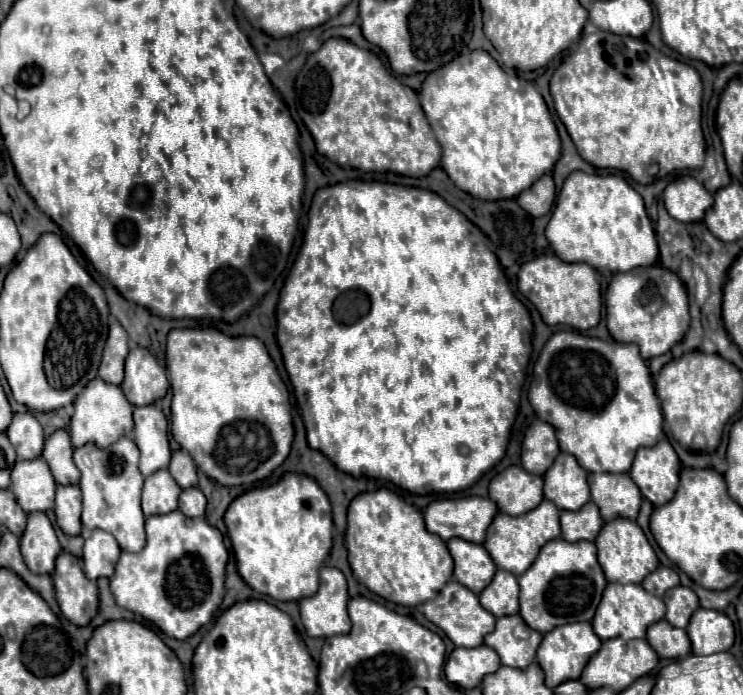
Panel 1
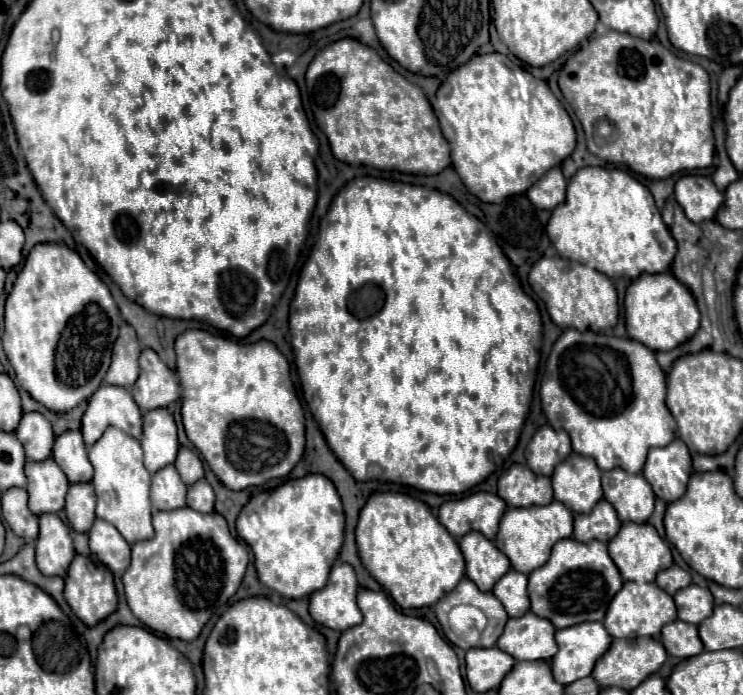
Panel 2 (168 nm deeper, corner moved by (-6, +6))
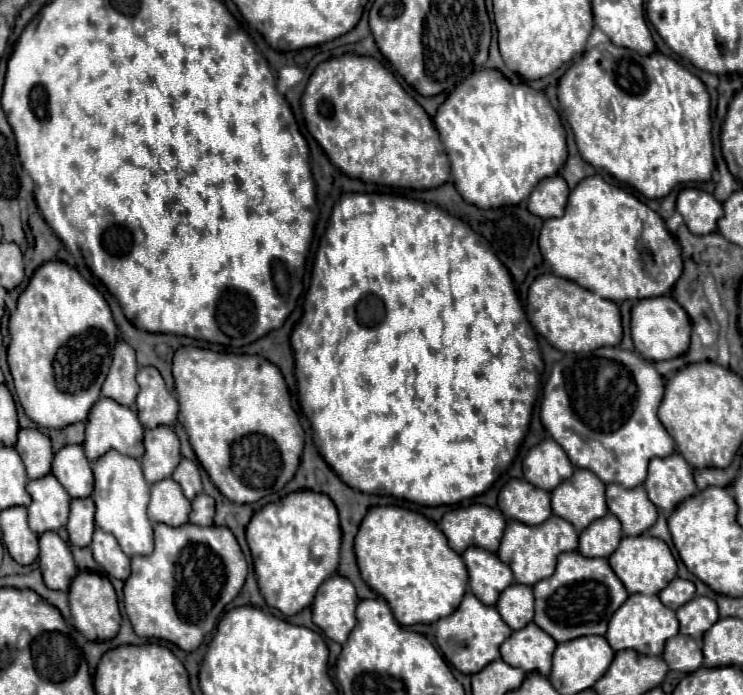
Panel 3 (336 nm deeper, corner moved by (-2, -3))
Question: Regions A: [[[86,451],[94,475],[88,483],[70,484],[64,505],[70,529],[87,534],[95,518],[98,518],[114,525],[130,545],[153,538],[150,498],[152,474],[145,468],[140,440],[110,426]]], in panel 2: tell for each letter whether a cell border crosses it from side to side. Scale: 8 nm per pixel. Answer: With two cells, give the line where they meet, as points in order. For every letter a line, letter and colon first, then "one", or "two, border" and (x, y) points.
A: two, border (90, 481), (95, 494), (96, 517)

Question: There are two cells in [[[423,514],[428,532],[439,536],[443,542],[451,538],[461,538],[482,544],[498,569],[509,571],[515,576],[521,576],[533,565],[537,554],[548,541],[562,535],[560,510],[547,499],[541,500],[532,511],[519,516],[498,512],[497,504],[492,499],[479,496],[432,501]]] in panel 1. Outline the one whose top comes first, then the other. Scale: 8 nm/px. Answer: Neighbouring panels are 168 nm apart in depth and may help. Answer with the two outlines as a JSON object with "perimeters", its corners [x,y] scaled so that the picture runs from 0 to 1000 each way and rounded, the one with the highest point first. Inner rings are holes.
{"perimeters":[[[[630,714],[619,718],[581,721],[569,740],[575,764],[591,771],[596,780],[607,774],[620,774],[634,781],[649,783],[653,780],[654,764],[668,738],[670,738],[669,725],[662,718]]],[[[732,718],[716,735],[707,737],[704,741],[688,742],[680,738],[668,738],[664,751],[658,754],[654,776],[649,784],[653,786],[670,819],[678,819],[693,829],[701,829],[717,813],[728,788],[738,778],[754,774],[754,770],[756,770],[754,734],[747,728],[747,724]]]]}

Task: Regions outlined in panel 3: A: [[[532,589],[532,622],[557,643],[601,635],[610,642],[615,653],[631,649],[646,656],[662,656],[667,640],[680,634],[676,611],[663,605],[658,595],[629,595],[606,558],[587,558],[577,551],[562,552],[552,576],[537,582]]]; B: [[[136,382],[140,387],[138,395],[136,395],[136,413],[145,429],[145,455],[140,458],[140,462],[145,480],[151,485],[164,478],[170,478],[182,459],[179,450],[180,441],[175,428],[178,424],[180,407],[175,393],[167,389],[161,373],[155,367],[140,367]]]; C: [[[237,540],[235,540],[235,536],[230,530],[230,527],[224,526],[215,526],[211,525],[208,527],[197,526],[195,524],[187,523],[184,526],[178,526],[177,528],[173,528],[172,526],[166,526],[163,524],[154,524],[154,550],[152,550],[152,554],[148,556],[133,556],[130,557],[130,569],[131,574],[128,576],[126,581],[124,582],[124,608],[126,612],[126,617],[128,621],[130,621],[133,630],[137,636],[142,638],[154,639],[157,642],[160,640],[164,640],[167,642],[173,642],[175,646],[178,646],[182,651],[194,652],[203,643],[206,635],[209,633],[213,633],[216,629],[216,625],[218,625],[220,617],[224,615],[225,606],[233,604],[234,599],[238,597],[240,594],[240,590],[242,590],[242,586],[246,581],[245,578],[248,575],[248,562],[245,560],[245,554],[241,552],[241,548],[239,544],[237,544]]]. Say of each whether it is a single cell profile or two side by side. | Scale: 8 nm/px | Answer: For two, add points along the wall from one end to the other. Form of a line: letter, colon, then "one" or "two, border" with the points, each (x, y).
A: two, border (630, 595), (616, 609), (608, 621), (604, 635)
B: two, border (174, 427), (158, 425), (145, 430)
C: one

